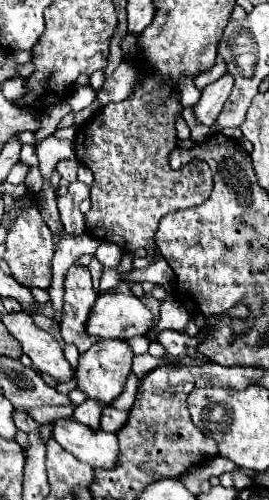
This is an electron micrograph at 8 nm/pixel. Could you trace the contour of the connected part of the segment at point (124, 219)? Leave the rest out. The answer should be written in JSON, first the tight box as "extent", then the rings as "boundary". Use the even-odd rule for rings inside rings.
{"extent":[74,33,214,251],"boundary":[[[126,33],[120,47],[124,61],[138,69],[142,81],[128,99],[106,105],[88,123],[80,125],[74,141],[78,161],[94,173],[94,185],[90,189],[92,209],[86,213],[86,229],[92,237],[112,241],[124,251],[138,247],[154,251],[158,221],[176,209],[206,201],[214,179],[210,167],[203,161],[194,160],[177,171],[170,169],[168,157],[178,141],[176,117],[182,113],[178,93],[168,77],[150,69],[140,57],[138,35]]]}

